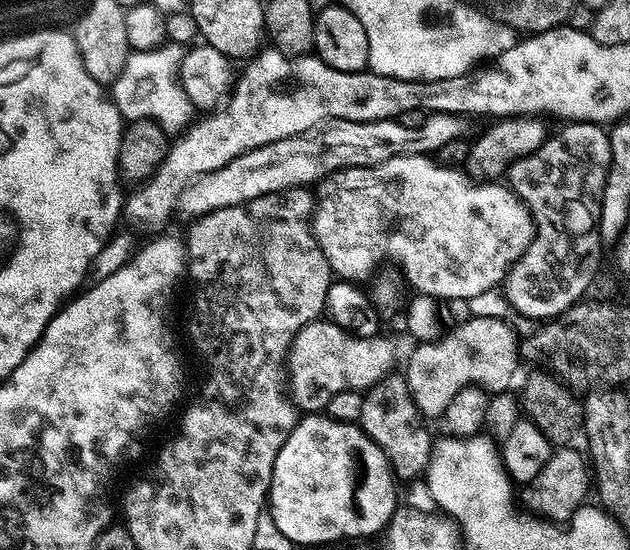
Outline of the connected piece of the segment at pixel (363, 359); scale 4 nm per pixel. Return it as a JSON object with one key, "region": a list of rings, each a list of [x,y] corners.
{"region":[[[317,319],[310,322],[288,349],[286,362],[286,393],[297,410],[305,414],[327,410],[330,399],[342,391],[367,391],[393,372],[396,349],[388,337],[358,337],[333,321]]]}

